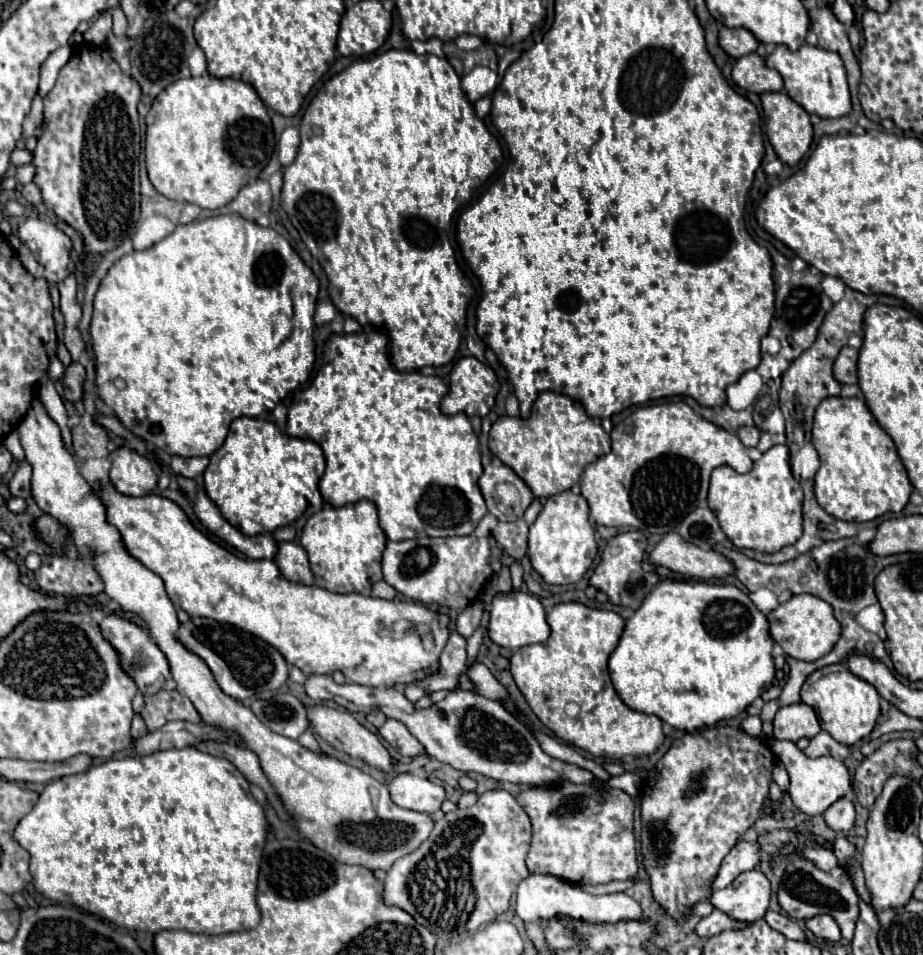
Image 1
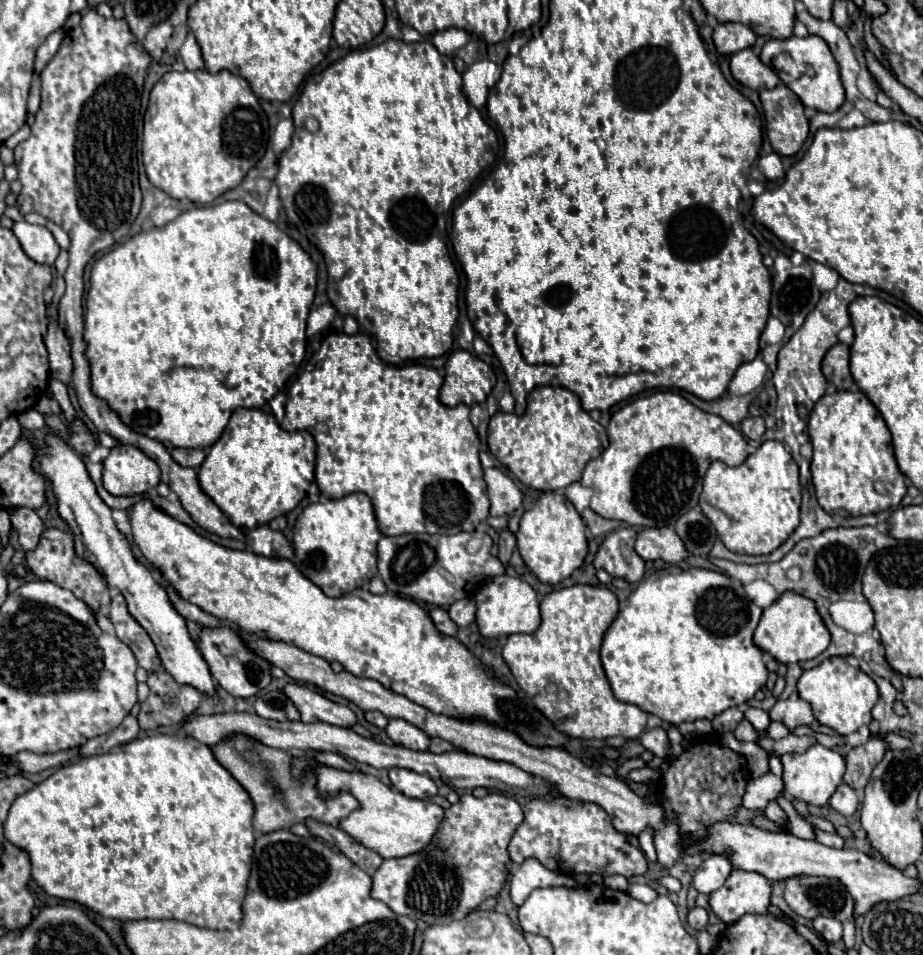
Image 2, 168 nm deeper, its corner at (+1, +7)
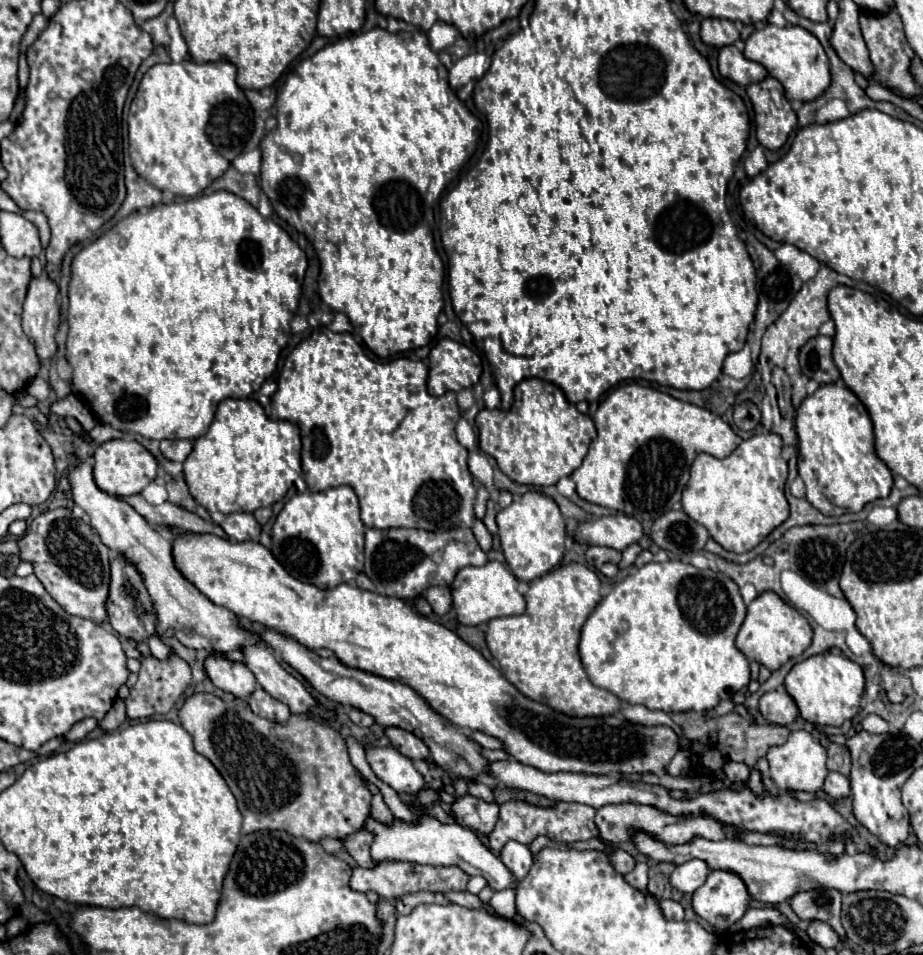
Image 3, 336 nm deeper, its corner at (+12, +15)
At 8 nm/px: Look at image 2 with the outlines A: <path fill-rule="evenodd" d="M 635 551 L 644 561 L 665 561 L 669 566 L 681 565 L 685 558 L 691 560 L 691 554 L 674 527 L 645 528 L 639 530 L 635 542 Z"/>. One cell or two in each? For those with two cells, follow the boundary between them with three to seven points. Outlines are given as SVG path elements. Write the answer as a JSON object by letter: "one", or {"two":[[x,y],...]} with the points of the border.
{"A":"one"}

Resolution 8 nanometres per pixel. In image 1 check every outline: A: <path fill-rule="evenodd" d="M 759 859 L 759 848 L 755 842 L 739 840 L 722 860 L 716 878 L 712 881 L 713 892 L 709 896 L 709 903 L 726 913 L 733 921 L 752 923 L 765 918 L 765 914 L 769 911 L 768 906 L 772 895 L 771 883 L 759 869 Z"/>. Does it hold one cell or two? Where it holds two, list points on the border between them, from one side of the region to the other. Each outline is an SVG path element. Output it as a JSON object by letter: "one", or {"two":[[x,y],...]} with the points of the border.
{"A":{"two":[[758,868],[740,872],[728,884],[713,892]]}}

